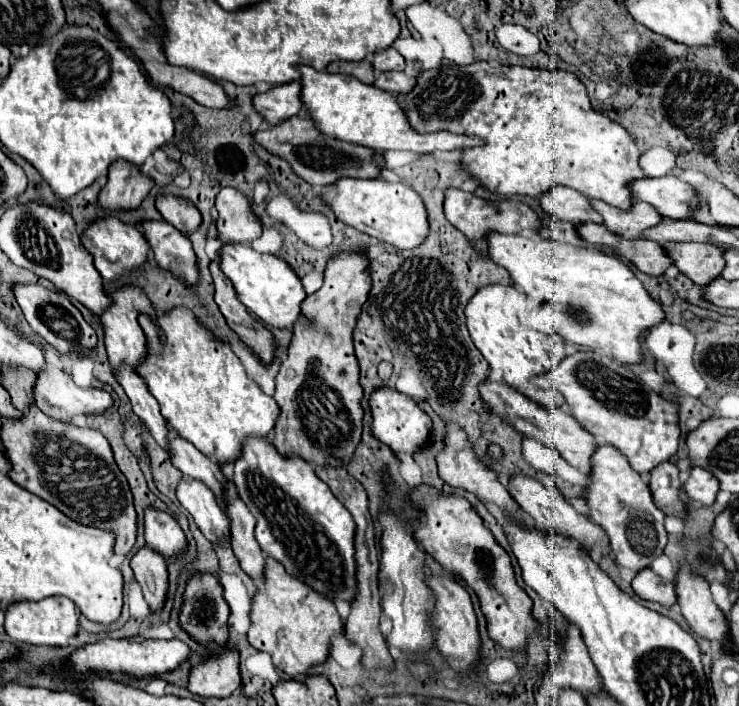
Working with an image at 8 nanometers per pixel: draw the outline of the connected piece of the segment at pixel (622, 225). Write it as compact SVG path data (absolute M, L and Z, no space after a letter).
M591 201L591 205L605 219L605 227L623 239L639 239L645 229L659 225L663 219L653 205L643 201L637 201L629 211L615 209L603 201Z

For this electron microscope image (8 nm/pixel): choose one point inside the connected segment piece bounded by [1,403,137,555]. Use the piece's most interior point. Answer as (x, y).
(72, 467)

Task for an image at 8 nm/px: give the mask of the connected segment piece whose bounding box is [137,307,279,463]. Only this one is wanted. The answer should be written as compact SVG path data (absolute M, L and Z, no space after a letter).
M173 307L167 313L157 313L155 317L139 315L139 325L147 337L149 349L145 361L137 367L137 373L145 379L149 391L161 405L161 413L167 423L187 441L191 441L201 453L209 455L217 463L235 461L241 455L241 441L247 435L267 435L279 417L279 407L273 397L267 397L261 387L247 377L245 367L239 357L223 343L215 333L199 323L193 311L187 307Z

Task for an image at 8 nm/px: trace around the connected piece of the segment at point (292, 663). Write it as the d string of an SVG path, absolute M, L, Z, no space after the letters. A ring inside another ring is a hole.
M265 557L263 585L265 587L257 589L251 599L251 627L247 631L249 643L259 651L267 651L273 665L283 673L295 679L305 679L311 665L319 665L327 659L331 647L329 637L343 631L341 617L331 599L315 593L297 577L291 577L283 565L271 557Z

